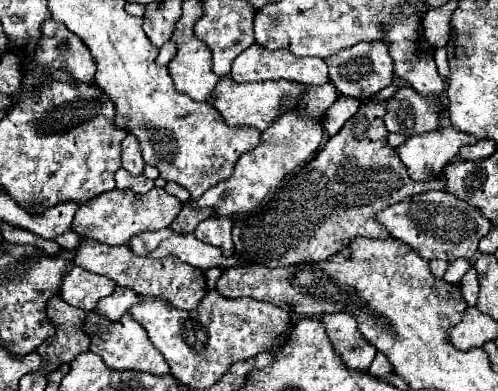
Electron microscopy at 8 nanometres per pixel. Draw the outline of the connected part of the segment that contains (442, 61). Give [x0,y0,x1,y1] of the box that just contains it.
[434,49,448,79]

